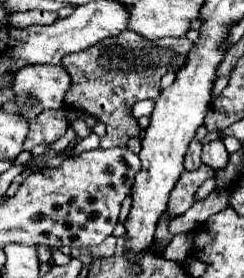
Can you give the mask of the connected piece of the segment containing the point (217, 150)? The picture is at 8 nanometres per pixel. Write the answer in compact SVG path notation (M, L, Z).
M212 140L208 144L204 144L202 148L202 164L214 168L214 170L220 170L224 168L228 162L228 152L222 144L222 140Z

